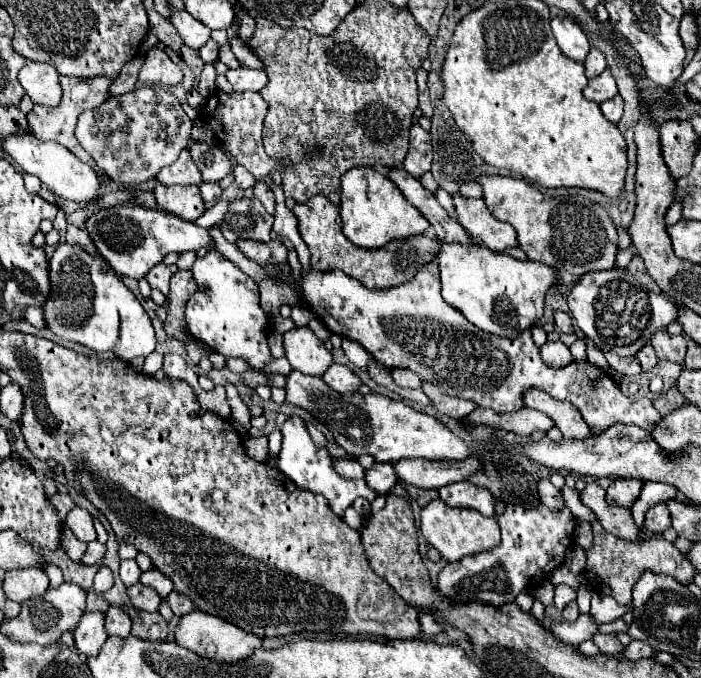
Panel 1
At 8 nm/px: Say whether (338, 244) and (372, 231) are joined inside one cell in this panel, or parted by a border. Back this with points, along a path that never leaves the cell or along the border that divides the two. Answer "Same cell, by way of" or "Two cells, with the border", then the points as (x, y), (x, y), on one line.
Two cells, with the border (338, 205), (343, 221), (343, 234), (361, 248), (380, 248), (393, 240), (425, 233)

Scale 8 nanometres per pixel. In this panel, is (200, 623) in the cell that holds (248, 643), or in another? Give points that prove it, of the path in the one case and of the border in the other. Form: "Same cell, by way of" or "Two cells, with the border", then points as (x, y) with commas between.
Same cell, by way of (224, 640)

